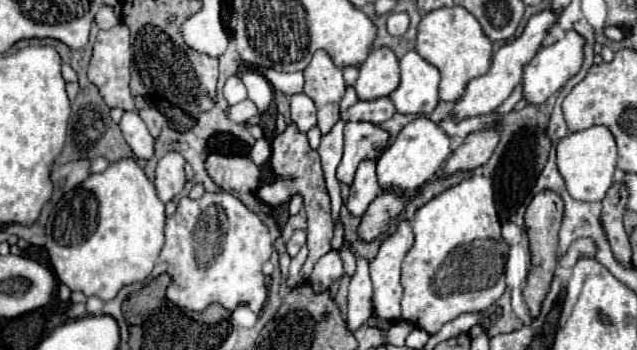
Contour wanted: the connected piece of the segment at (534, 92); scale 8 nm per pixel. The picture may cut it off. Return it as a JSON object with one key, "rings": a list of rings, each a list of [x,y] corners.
{"rings":[[[568,31],[564,35],[564,39],[556,41],[550,47],[540,47],[538,53],[532,57],[532,61],[524,67],[522,99],[528,105],[540,105],[552,93],[556,93],[568,79],[572,79],[580,71],[580,67],[582,67],[582,47],[584,47],[584,39],[576,31]]]}

